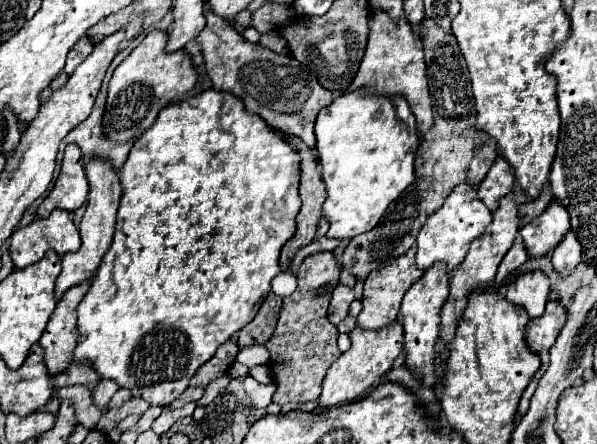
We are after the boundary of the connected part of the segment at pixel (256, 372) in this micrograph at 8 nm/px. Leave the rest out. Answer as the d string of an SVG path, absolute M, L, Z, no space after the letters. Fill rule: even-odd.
M268 364L254 366L253 368L250 368L249 373L259 383L269 384L272 382L271 369Z

